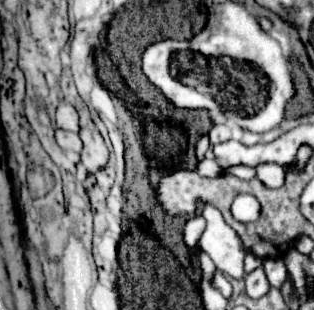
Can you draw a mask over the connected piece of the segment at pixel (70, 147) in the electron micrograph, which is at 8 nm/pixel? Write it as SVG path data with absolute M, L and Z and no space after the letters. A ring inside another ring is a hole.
M58 129L58 131L56 131L56 143L58 143L60 149L64 149L64 151L76 151L76 153L80 153L80 149L82 149L82 141L80 141L78 133L72 133L72 131L62 131L62 129Z

